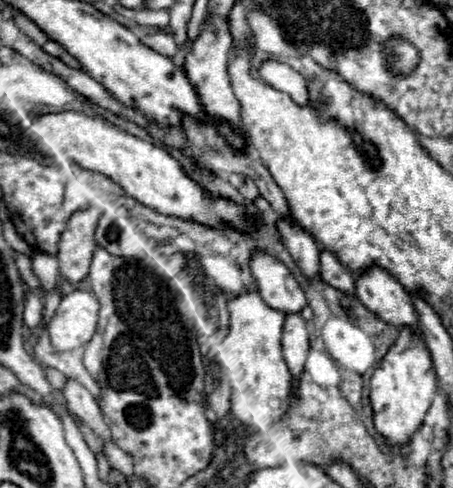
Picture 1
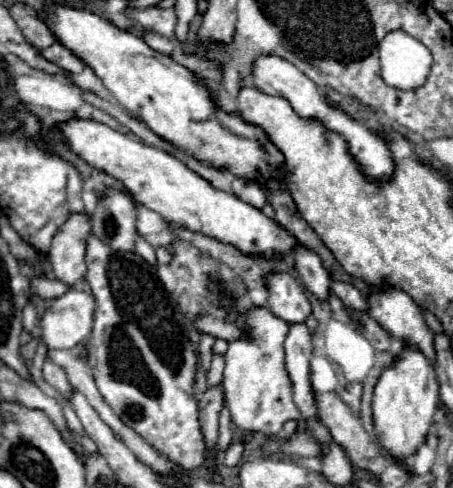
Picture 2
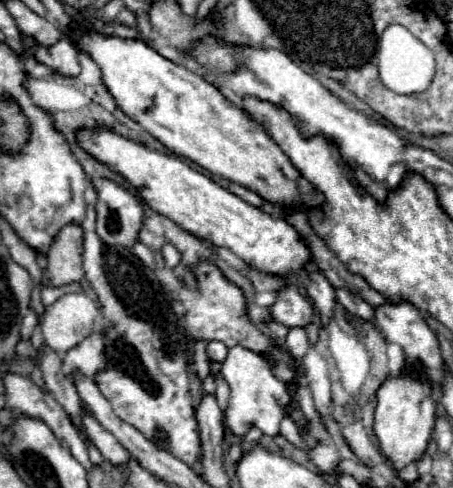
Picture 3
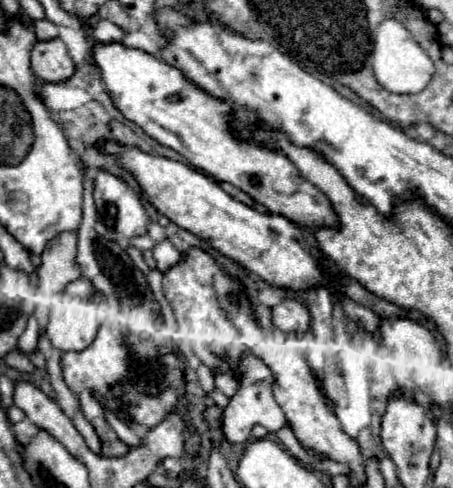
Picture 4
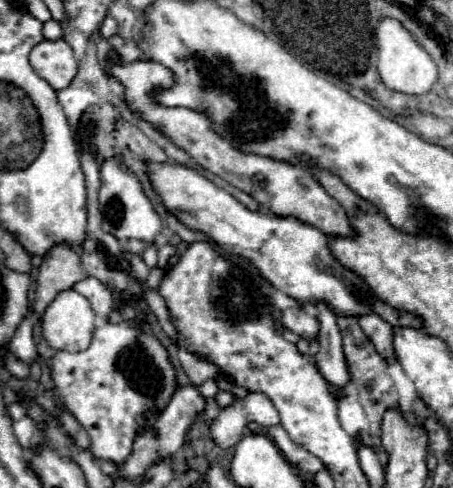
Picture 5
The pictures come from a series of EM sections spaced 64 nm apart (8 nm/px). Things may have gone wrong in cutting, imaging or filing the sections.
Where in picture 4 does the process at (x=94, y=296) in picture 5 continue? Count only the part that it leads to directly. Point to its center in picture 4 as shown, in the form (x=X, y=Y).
(x=79, y=287)

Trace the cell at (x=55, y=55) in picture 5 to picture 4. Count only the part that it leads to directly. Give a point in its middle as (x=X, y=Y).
(x=51, y=61)

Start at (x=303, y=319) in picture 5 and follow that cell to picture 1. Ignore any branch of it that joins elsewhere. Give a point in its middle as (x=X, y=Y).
(x=277, y=285)

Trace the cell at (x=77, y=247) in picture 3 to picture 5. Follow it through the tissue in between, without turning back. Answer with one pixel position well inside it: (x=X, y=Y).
(x=62, y=267)

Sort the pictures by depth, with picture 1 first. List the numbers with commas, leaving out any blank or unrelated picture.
1, 2, 3, 4, 5

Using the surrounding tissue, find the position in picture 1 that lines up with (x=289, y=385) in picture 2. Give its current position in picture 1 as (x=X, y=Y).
(x=286, y=381)

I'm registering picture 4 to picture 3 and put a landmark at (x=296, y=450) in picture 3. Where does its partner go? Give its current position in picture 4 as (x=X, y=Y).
(x=300, y=451)

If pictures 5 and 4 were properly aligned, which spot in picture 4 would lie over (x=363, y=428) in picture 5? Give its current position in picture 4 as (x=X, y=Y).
(x=367, y=429)

